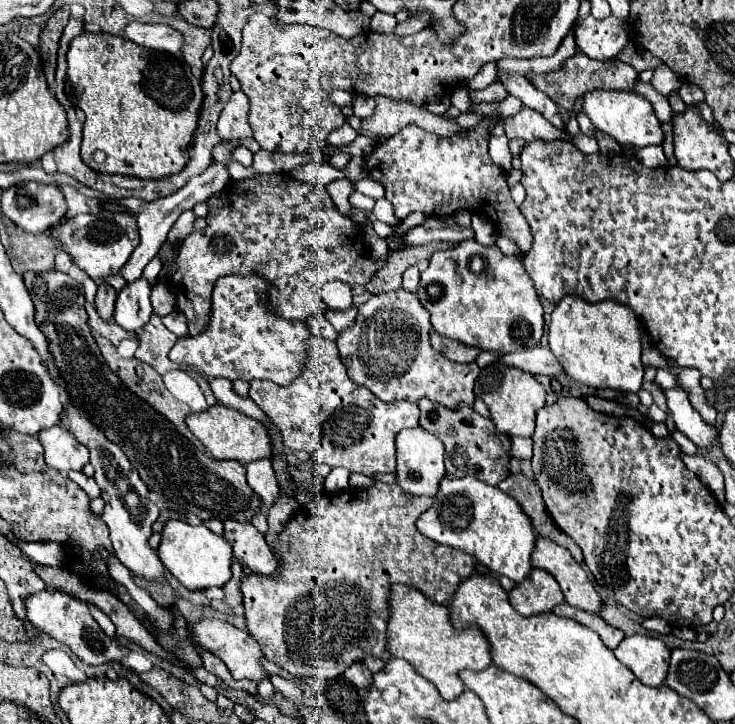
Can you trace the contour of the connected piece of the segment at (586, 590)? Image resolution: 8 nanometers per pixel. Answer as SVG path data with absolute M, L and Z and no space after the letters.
M538 538L536 548L532 554L532 566L548 570L556 582L560 584L566 602L574 608L586 610L586 612L600 612L604 602L600 594L594 590L588 574L576 560L570 556L570 552L562 546L558 546L552 540Z

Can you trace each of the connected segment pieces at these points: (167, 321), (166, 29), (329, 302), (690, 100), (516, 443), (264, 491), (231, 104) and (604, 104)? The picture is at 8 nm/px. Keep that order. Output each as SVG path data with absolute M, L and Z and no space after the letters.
M172 310L170 314L166 314L166 316L162 318L162 322L164 322L164 326L166 326L168 330L172 330L178 338L188 336L186 318L184 318L184 314L180 314L180 310Z
M130 22L124 28L124 38L152 50L164 50L164 52L180 52L182 46L182 34L170 26L164 24L144 24L144 22Z
M340 280L326 282L324 290L320 290L320 300L324 300L328 308L350 308L352 306L352 286Z
M684 82L678 90L682 100L688 105L695 105L705 101L704 92L698 86Z
M512 438L512 456L514 458L530 458L532 456L532 438Z
M254 460L246 464L246 470L248 470L248 484L260 496L260 504L264 508L270 508L280 494L280 486L278 486L276 472L272 468L272 462Z
M234 92L218 118L218 134L222 140L234 138L250 138L250 124L248 124L248 96L244 92Z
M596 90L596 92L588 92L584 96L584 112L588 114L588 118L592 120L592 124L610 134L618 144L630 144L636 148L644 148L644 146L652 146L652 144L662 144L664 142L664 132L660 128L660 120L654 114L652 104L632 92L604 92L604 90Z

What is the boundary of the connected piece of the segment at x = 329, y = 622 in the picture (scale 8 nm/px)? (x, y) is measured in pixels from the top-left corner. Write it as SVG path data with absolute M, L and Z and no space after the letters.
M374 482L374 486L366 488L366 490L354 490L348 488L344 492L338 494L316 494L316 498L302 506L304 512L296 512L296 516L284 526L284 530L278 534L278 542L276 542L276 550L282 556L282 566L278 568L276 574L272 576L262 576L262 574L250 574L248 578L242 580L242 594L244 594L244 616L246 616L246 624L248 624L248 632L252 634L252 638L260 644L264 656L268 660L272 660L274 664L278 664L282 670L294 674L294 676L302 676L302 678L318 678L318 680L334 680L338 678L348 666L362 662L366 656L374 656L380 658L388 648L386 648L386 626L388 626L388 602L390 602L390 586L392 584L410 584L414 588L420 588L420 591L427 597L432 598L434 602L448 602L452 600L452 594L458 590L460 582L470 578L476 572L476 558L472 554L466 554L464 550L458 548L450 548L450 546L442 546L436 544L428 538L424 538L418 530L416 530L416 520L420 514L424 514L428 508L432 506L432 498L428 496L412 496L408 492L402 490L400 484L382 484L382 482Z

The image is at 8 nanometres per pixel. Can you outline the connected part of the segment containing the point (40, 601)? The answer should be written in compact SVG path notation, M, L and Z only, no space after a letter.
M44 590L40 594L34 594L32 598L28 598L26 602L26 610L28 610L28 620L36 626L41 632L64 642L66 646L70 646L70 650L82 658L86 664L106 664L112 660L122 660L128 654L128 648L120 646L116 640L110 640L102 628L98 626L98 622L90 616L86 602L66 594L66 592L58 592L58 590Z

